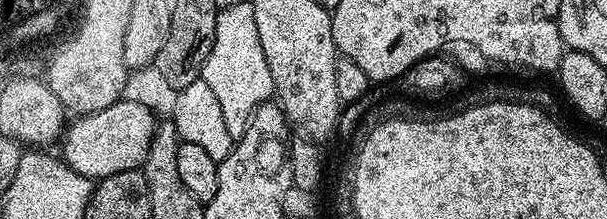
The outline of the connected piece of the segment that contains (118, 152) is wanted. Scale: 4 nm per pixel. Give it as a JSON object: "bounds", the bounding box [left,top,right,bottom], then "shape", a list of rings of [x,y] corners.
{"bounds":[60,99,159,179],"shape":[[[124,99],[111,103],[111,107],[98,113],[78,116],[74,121],[77,122],[74,125],[72,122],[60,138],[60,156],[65,164],[79,171],[79,175],[90,179],[119,175],[119,171],[141,169],[151,147],[153,131],[159,124],[154,112],[142,103]]]}

